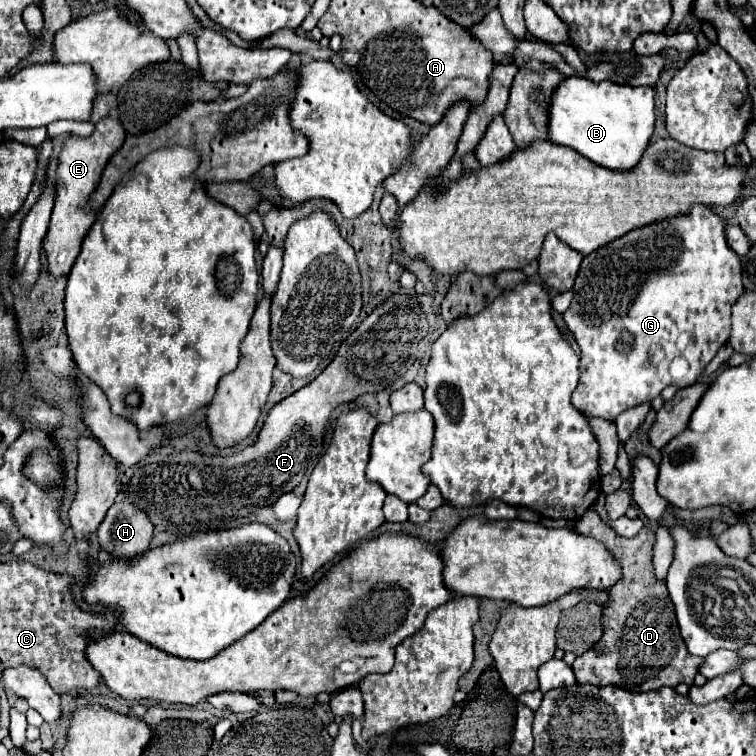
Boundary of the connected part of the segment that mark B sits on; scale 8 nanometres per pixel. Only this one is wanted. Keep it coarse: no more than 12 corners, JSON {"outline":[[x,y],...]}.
{"outline":[[570,76],[548,140],[610,170],[638,164],[654,88]]}

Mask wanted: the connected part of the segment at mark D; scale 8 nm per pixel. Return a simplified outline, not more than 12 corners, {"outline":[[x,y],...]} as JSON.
{"outline":[[592,508],[578,534],[604,542],[622,578],[576,682],[630,692],[692,686],[654,532],[616,534]]}

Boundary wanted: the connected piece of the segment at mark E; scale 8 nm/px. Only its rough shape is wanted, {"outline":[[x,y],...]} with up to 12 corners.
{"outline":[[106,116],[92,136],[70,134],[42,246],[54,278],[68,274],[96,222],[88,208],[126,138]]}

